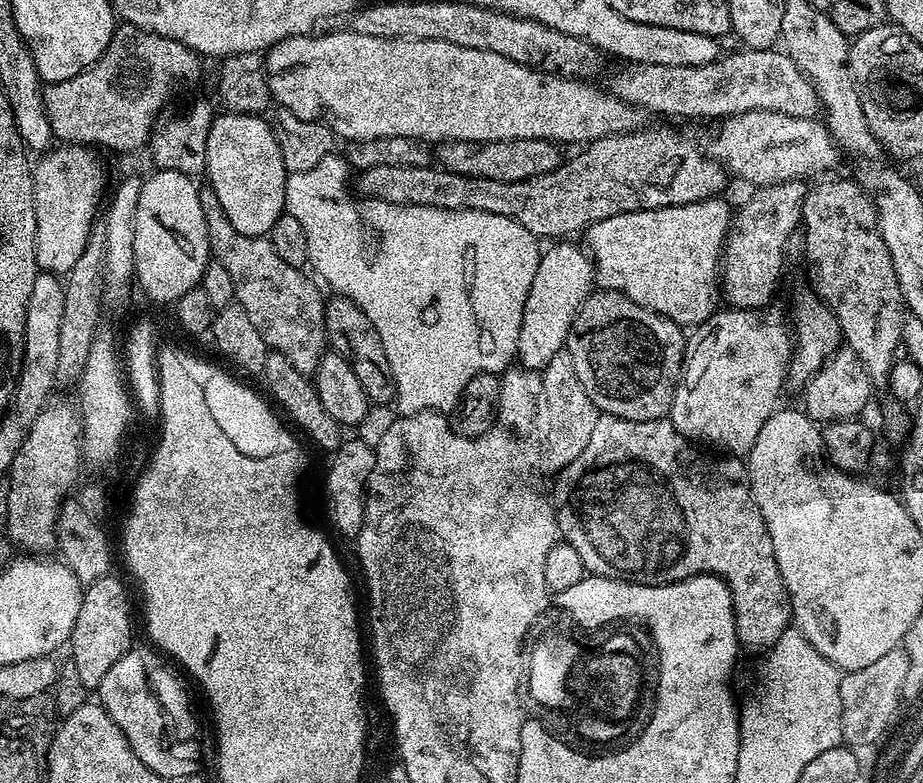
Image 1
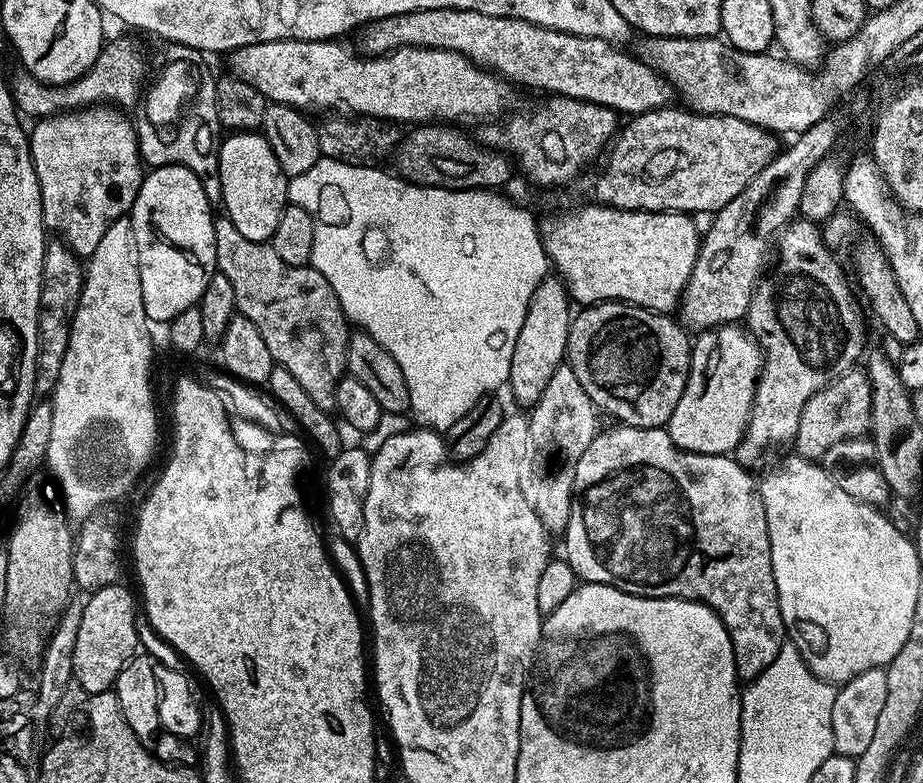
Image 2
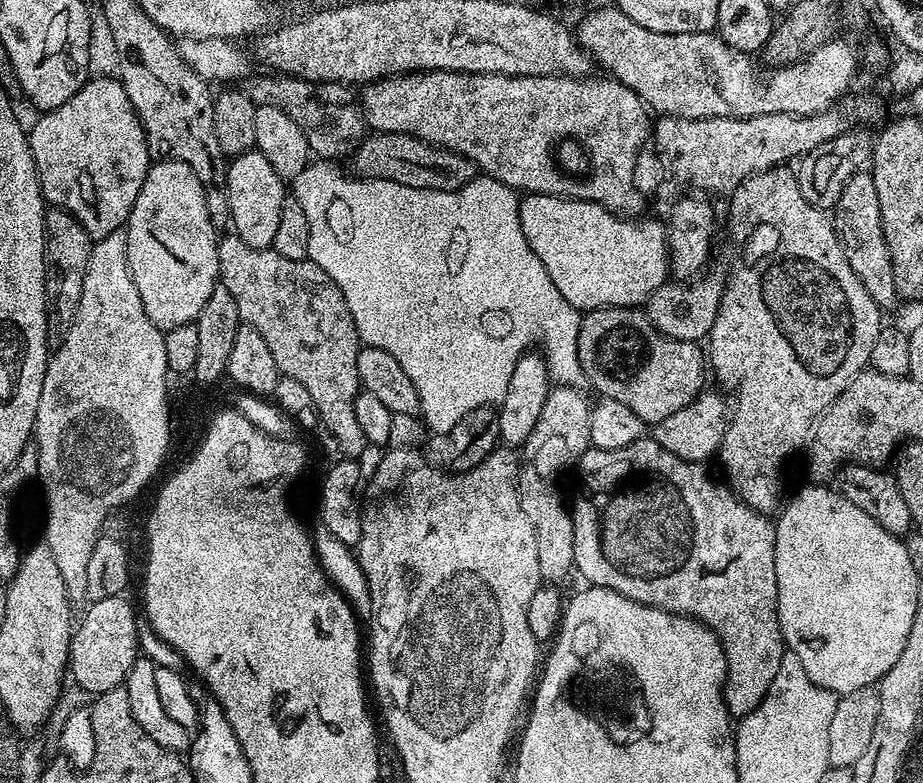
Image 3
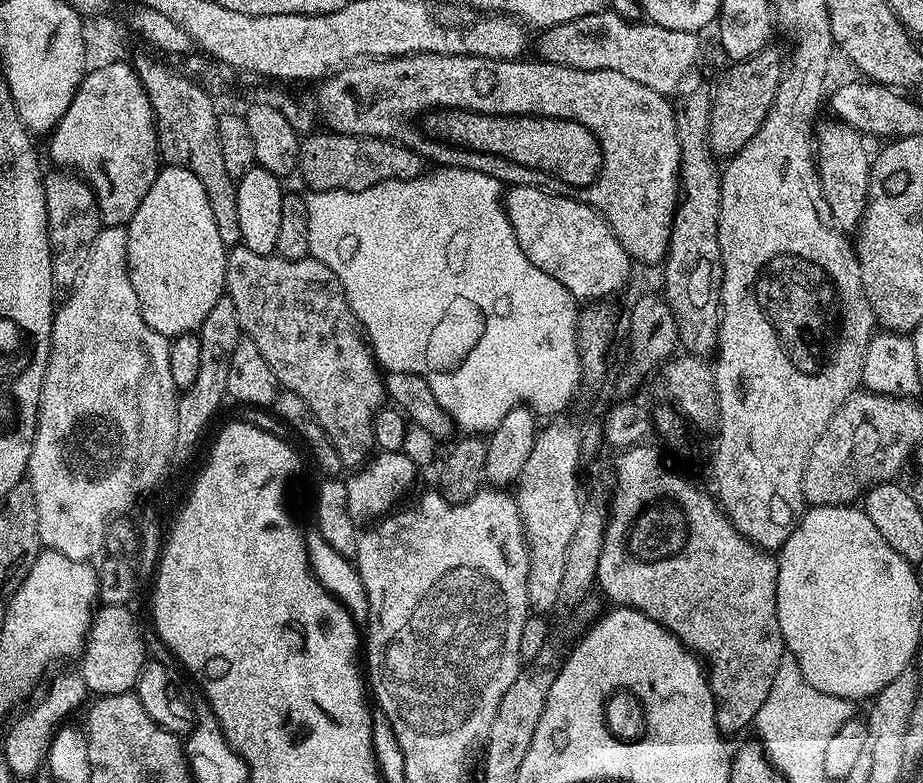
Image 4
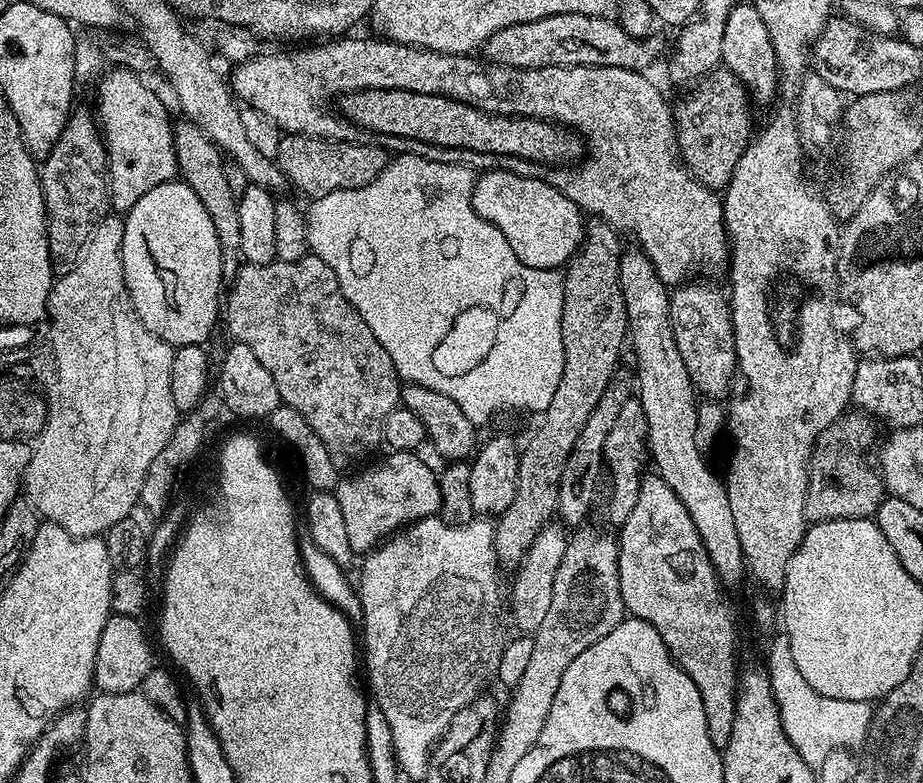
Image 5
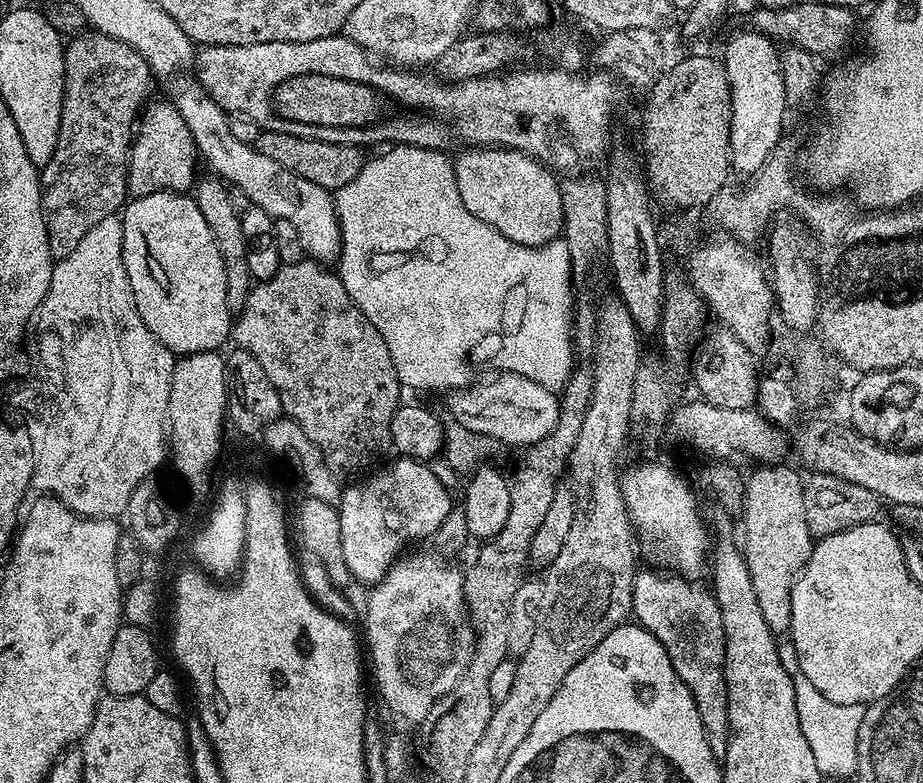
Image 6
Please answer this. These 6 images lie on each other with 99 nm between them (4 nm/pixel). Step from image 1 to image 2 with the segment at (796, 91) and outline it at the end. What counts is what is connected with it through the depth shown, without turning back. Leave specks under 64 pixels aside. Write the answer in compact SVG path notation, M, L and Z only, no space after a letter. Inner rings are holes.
M418 10L401 16L391 16L376 20L363 29L364 48L368 54L392 52L395 48L441 48L462 54L473 60L479 68L504 77L513 85L524 88L537 88L540 94L569 96L612 108L618 114L628 112L629 117L649 112L655 108L667 108L673 89L667 80L660 76L650 65L635 55L627 56L623 47L611 44L600 38L582 38L578 34L562 34L562 30L546 30L546 26L534 26L518 18L498 18L490 14L478 14L474 10Z

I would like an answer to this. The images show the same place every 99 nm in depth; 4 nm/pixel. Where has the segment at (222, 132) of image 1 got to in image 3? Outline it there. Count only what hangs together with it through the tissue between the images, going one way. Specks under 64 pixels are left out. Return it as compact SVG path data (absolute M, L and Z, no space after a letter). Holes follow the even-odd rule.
M258 151L243 152L227 161L228 205L230 206L231 227L246 246L271 248L274 234L278 231L278 217L282 215L282 202L286 195L286 182L274 174L274 166L262 158Z

